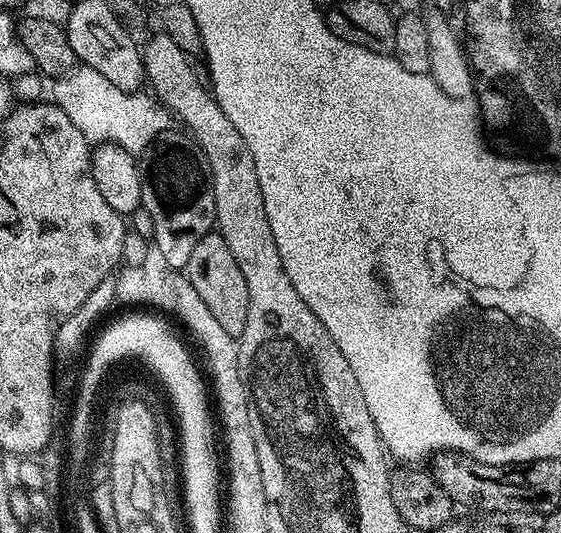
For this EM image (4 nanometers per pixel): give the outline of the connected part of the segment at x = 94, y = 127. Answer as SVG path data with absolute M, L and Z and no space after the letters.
M75 65L70 75L55 81L53 86L54 95L52 95L52 98L55 105L58 105L72 121L72 124L80 129L80 134L84 136L86 141L93 145L110 142L117 144L118 147L122 147L130 153L142 154L173 127L171 124L174 124L174 116L170 111L149 93L143 91L134 91L131 94L124 92L116 84L109 83L100 72L97 72L91 66Z

